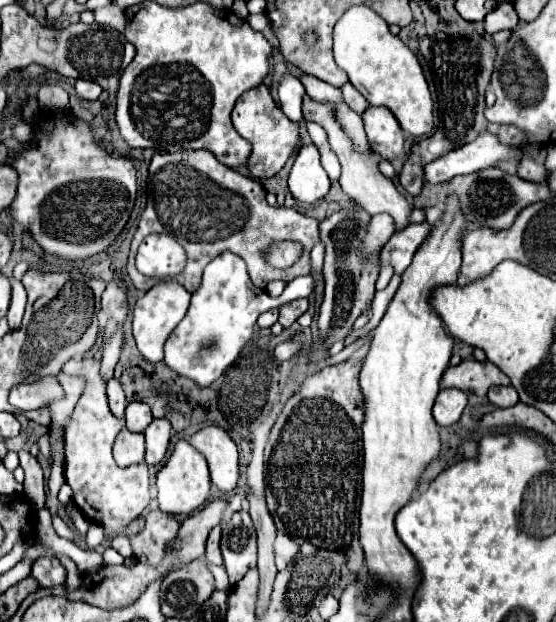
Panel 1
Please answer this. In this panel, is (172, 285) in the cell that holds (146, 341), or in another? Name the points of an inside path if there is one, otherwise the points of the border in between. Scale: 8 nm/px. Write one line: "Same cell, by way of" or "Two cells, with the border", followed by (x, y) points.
Same cell, by way of (159, 313)

